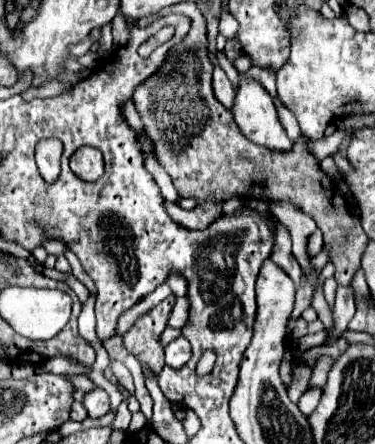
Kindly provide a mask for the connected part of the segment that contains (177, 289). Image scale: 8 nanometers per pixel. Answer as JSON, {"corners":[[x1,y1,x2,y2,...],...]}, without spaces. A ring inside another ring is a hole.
{"corners":[[170,273,166,277,166,283,174,291,174,295,186,295,186,279,180,273]]}

